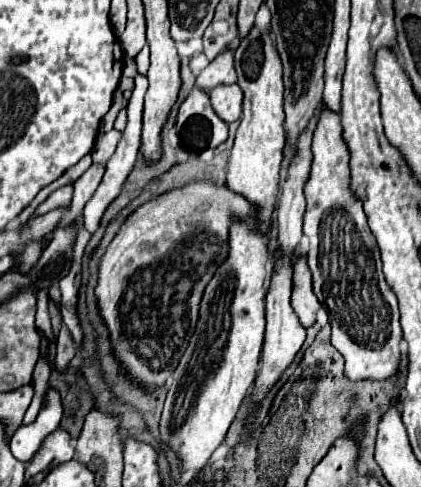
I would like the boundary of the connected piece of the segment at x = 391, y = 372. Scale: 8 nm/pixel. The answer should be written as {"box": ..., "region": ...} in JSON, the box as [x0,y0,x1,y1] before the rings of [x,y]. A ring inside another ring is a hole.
{"box":[303,110,401,380],"region":[[[325,110],[319,118],[315,136],[313,136],[313,164],[311,174],[305,184],[307,210],[303,218],[303,234],[309,240],[309,268],[313,272],[313,290],[321,306],[329,312],[331,322],[331,344],[345,358],[345,374],[349,380],[389,380],[395,376],[401,360],[401,326],[399,326],[399,308],[393,290],[383,278],[381,258],[377,242],[367,224],[367,216],[359,200],[353,198],[349,188],[349,150],[343,142],[343,126],[339,114]]]}

